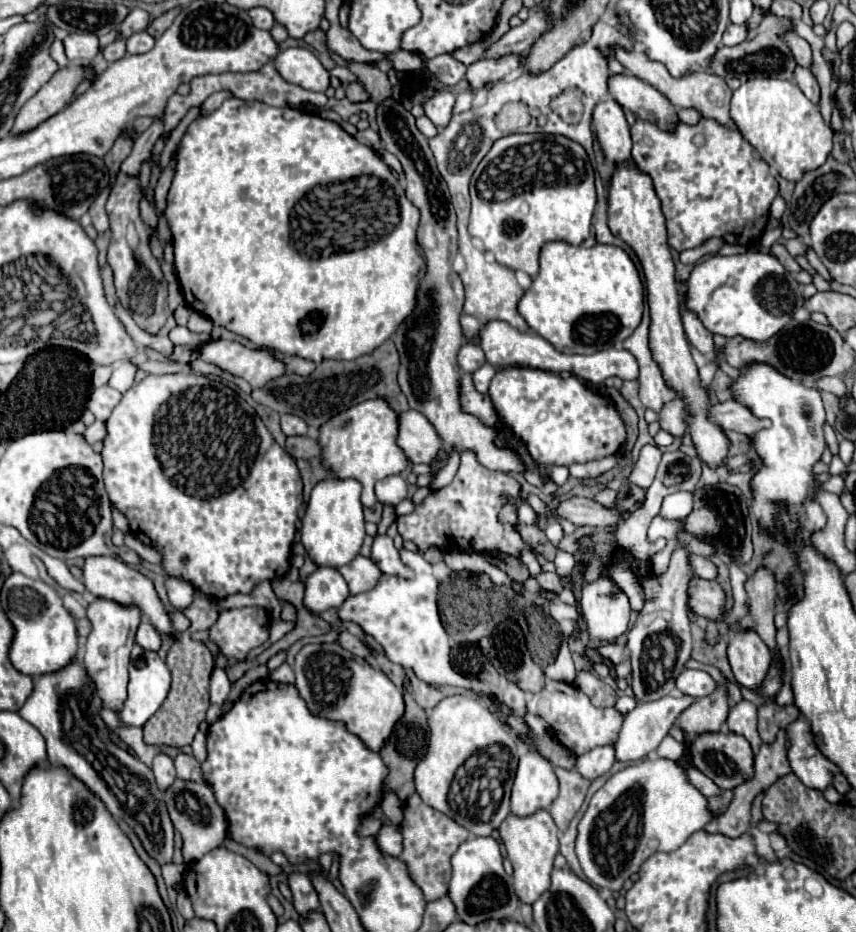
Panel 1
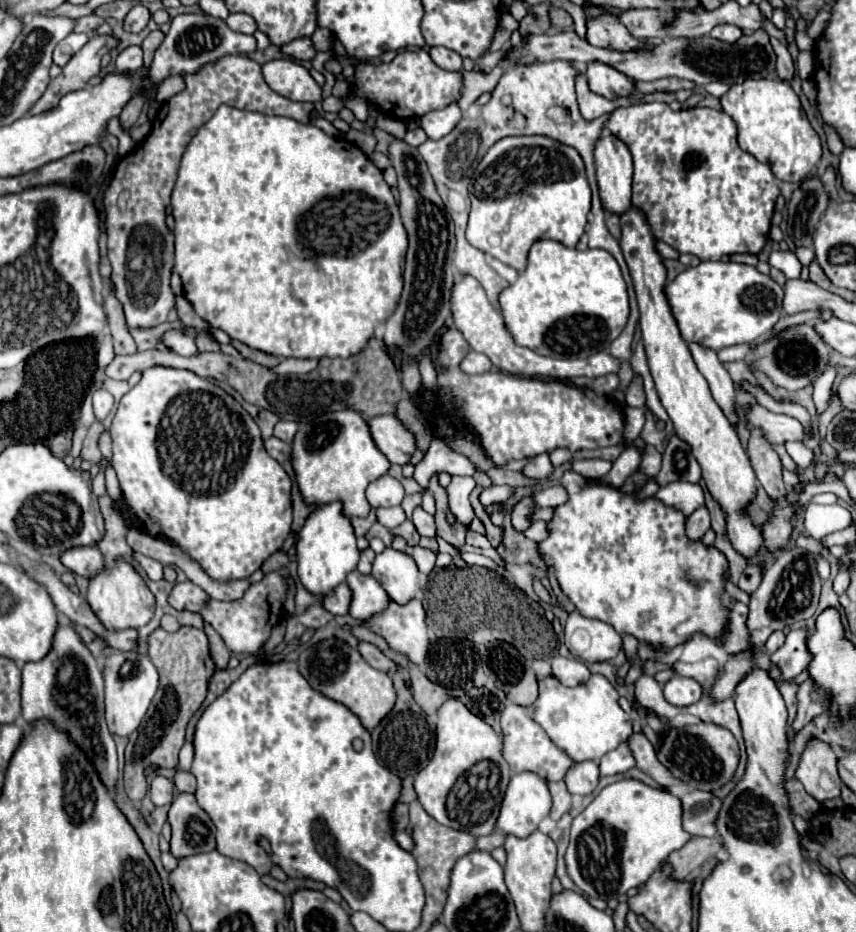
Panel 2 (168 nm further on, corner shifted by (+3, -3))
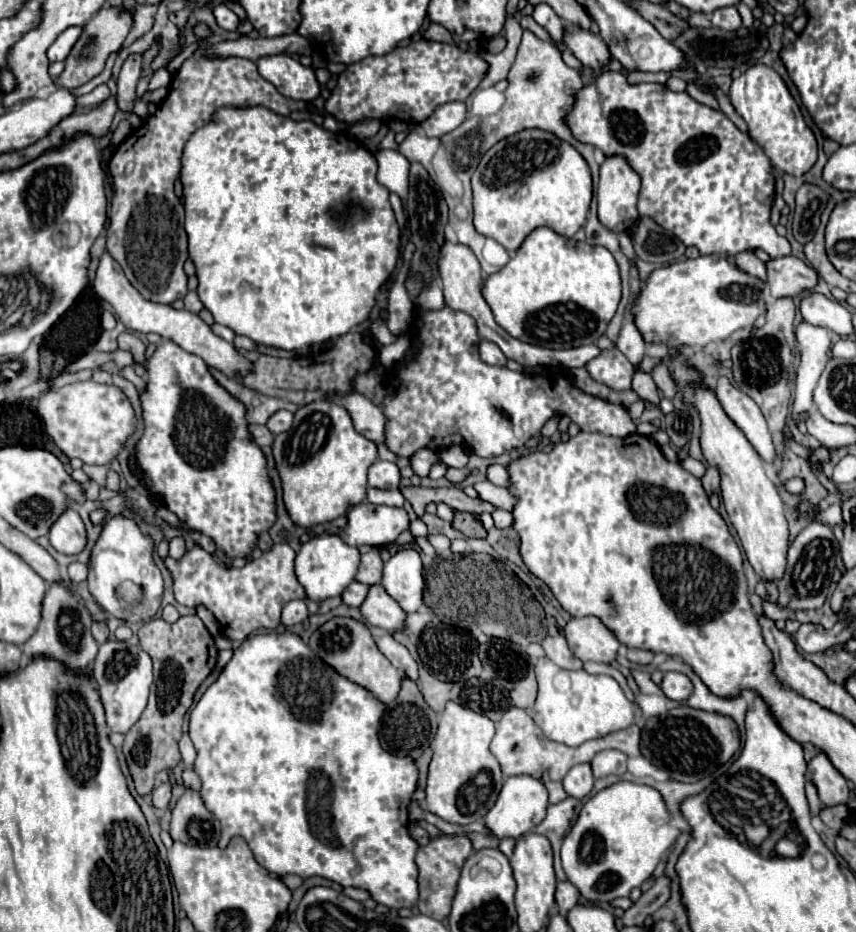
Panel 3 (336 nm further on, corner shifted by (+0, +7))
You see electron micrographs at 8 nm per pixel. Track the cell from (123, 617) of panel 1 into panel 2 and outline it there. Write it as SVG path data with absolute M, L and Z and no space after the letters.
M118 561L114 569L106 569L104 573L90 579L86 601L108 631L142 627L154 615L154 595L148 591L142 577L124 561Z

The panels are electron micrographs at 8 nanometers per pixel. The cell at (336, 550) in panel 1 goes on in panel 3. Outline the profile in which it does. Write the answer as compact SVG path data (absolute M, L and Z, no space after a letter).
M323 535L307 541L295 557L295 575L305 589L307 599L319 603L329 597L339 597L355 579L359 567L359 549L349 547L339 535Z

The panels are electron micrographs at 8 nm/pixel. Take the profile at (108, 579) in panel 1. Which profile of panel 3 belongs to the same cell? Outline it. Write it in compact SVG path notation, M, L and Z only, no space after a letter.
M69 507L67 511L63 511L63 515L59 515L59 519L51 525L49 541L59 553L65 555L75 555L83 551L87 535L85 535L85 525L75 509Z

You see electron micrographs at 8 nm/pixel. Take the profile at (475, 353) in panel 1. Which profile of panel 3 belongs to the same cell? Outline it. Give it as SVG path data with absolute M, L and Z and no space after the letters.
M481 341L479 355L489 365L505 365L507 363L507 357L503 355L503 351L495 343L491 343L491 341Z

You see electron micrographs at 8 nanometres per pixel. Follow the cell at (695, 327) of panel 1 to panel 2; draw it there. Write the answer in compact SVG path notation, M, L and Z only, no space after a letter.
M688 343L688 347L692 351L692 357L694 357L694 363L696 363L698 371L706 377L706 381L710 385L714 401L720 405L724 415L734 423L736 421L736 413L734 413L736 391L734 391L734 385L732 385L732 379L730 379L728 371L718 361L716 351L712 351L708 347L702 347L702 345L696 345L696 343Z

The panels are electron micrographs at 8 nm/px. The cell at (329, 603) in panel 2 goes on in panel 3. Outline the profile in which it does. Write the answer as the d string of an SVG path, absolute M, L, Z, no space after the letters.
M353 581L345 591L343 591L343 603L351 605L351 607L361 607L363 599L367 597L367 585L359 583L359 581Z

